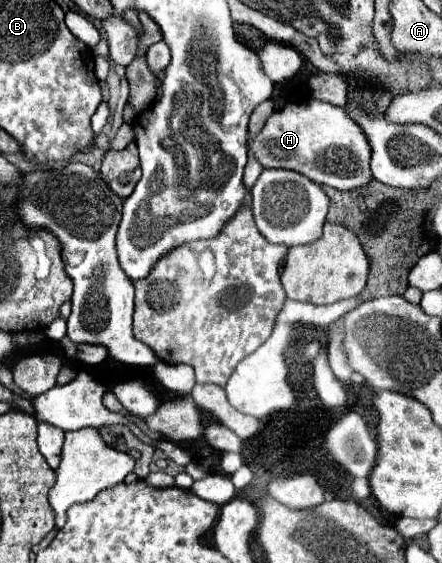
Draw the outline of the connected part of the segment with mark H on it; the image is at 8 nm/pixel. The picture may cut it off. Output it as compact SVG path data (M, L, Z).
M311 99L275 111L249 147L263 167L291 169L319 185L329 185L339 191L365 189L365 185L373 181L369 169L369 139L361 133L361 127L349 113L325 101Z

